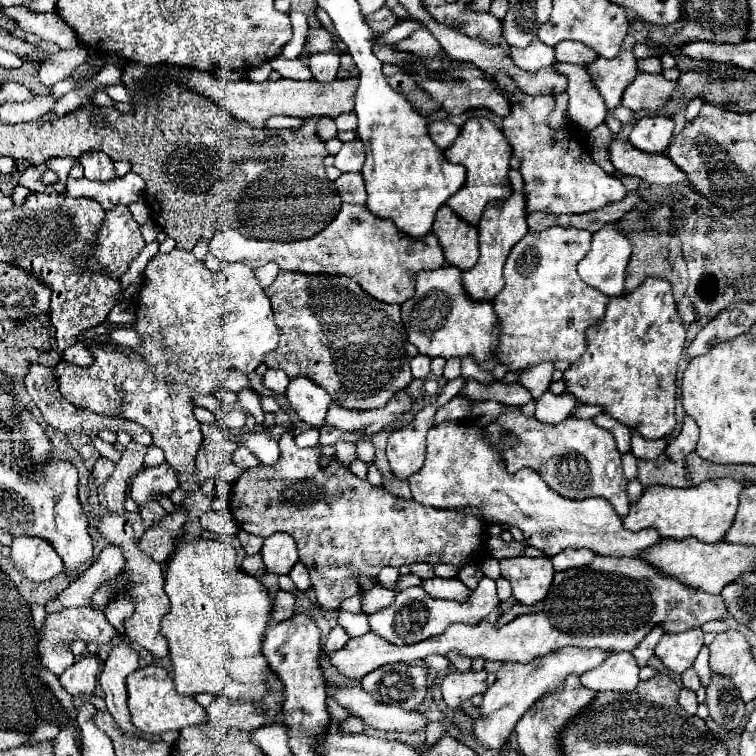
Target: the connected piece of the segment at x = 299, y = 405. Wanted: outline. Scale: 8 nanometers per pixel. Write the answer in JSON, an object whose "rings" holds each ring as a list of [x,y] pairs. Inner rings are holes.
{"rings":[[[296,376],[290,380],[286,396],[292,408],[298,412],[300,420],[304,420],[308,426],[320,428],[320,424],[324,424],[326,408],[332,400],[324,388],[320,388],[306,376]]]}

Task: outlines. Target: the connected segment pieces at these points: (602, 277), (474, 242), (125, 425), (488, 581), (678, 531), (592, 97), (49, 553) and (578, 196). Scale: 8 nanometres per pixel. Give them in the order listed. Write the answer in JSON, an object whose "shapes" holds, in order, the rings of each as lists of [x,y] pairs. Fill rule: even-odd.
{"shapes":[[[[614,224],[592,236],[590,252],[578,264],[578,276],[606,296],[620,296],[624,290],[626,264],[632,254],[628,238]]],[[[444,204],[438,210],[432,232],[438,236],[448,264],[468,270],[478,262],[478,228],[462,220],[450,206]]],[[[30,362],[28,364],[28,374],[24,374],[24,386],[28,390],[28,394],[32,396],[34,404],[38,406],[42,418],[46,420],[46,424],[62,430],[62,432],[82,432],[82,434],[98,434],[102,428],[108,428],[112,432],[116,430],[126,430],[132,434],[132,438],[140,444],[152,444],[148,432],[132,422],[132,420],[120,420],[120,418],[112,418],[112,416],[96,416],[96,414],[90,414],[90,412],[84,412],[84,410],[78,410],[74,408],[72,404],[68,404],[62,396],[60,396],[60,390],[58,390],[58,382],[56,382],[56,374],[54,374],[54,368],[52,366],[42,366],[42,364],[36,364],[36,362]]],[[[484,576],[478,584],[478,588],[472,592],[470,600],[460,604],[454,600],[436,600],[430,598],[422,588],[406,588],[396,596],[396,604],[378,610],[376,614],[370,614],[370,628],[384,640],[392,644],[416,644],[428,636],[436,636],[444,632],[448,624],[460,622],[460,624],[478,624],[482,622],[492,610],[496,610],[500,604],[496,594],[496,582],[488,576]]],[[[732,478],[706,480],[704,484],[690,488],[672,488],[672,486],[648,486],[642,496],[630,504],[630,514],[622,518],[624,528],[628,530],[644,530],[654,528],[662,538],[696,538],[700,542],[720,542],[726,530],[730,528],[736,508],[738,496],[744,484]]],[[[554,62],[552,64],[560,74],[568,76],[568,96],[570,96],[570,104],[568,104],[568,116],[572,120],[572,124],[580,130],[594,130],[598,124],[604,122],[606,118],[606,106],[602,96],[598,94],[598,90],[594,88],[586,68],[582,66],[574,66],[574,64],[564,64],[564,62]]],[[[18,536],[10,546],[16,568],[34,582],[50,580],[62,572],[62,560],[48,540],[38,536]]],[[[502,70],[494,74],[494,80],[510,96],[510,114],[504,118],[502,134],[508,138],[514,148],[514,156],[520,160],[528,212],[582,214],[626,196],[626,188],[620,178],[606,174],[594,162],[588,152],[586,138],[580,138],[580,130],[550,128],[548,118],[556,106],[554,96],[530,96],[522,92],[514,78]]]]}

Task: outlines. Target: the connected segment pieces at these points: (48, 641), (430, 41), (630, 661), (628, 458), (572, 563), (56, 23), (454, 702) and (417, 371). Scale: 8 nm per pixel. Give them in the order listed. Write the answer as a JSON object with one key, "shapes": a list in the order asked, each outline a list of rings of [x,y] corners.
{"shapes":[[[[80,606],[80,608],[72,608],[72,610],[62,610],[54,616],[46,616],[46,624],[44,624],[44,636],[40,640],[40,652],[42,652],[42,662],[44,666],[60,676],[66,668],[70,668],[74,664],[74,654],[68,652],[66,644],[70,640],[84,640],[84,642],[96,642],[96,644],[106,644],[116,636],[116,630],[108,624],[106,616],[98,610],[98,608],[90,608],[90,606]]],[[[426,28],[414,32],[406,40],[400,40],[396,44],[396,50],[400,50],[400,52],[414,52],[420,58],[432,58],[432,56],[438,56],[442,52],[438,40]]],[[[618,652],[608,656],[600,668],[586,672],[580,682],[596,692],[632,692],[640,684],[640,666],[630,652]]],[[[632,452],[622,454],[622,466],[624,466],[624,474],[628,480],[636,478],[636,456]]],[[[566,548],[560,554],[552,556],[552,564],[554,564],[554,570],[560,572],[560,570],[586,566],[586,564],[590,564],[594,560],[594,556],[596,554],[592,550],[588,550],[588,548]]],[[[12,6],[4,10],[8,18],[16,20],[16,24],[24,30],[40,34],[44,40],[56,42],[60,48],[74,48],[78,46],[76,32],[64,24],[64,20],[56,12],[32,12],[32,10],[22,10],[20,6]]],[[[468,670],[468,672],[448,672],[446,678],[442,680],[442,698],[446,702],[448,708],[456,710],[460,708],[462,702],[470,700],[476,694],[484,694],[488,690],[486,684],[486,672],[476,672],[476,670]]],[[[418,354],[418,356],[412,360],[412,364],[410,364],[410,368],[412,368],[412,376],[424,380],[424,378],[430,374],[430,362],[432,362],[430,356],[426,356],[426,354],[424,354],[424,356]]]]}

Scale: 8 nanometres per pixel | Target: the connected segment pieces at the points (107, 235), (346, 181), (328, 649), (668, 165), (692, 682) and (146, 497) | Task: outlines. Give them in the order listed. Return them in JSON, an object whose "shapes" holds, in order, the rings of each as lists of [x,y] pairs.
{"shapes":[[[[116,204],[106,210],[102,226],[94,236],[94,254],[92,260],[98,262],[112,280],[124,276],[130,268],[130,262],[142,252],[144,240],[134,222],[128,206]]],[[[356,172],[342,174],[334,184],[336,184],[338,196],[340,196],[342,202],[358,204],[358,206],[366,204],[366,190],[364,190],[362,174],[356,174]]],[[[340,626],[332,628],[330,634],[328,634],[328,640],[326,640],[324,648],[322,648],[322,654],[324,654],[326,658],[330,658],[330,656],[332,656],[340,646],[344,646],[348,640],[350,640],[350,636],[348,636]]],[[[614,140],[608,144],[610,160],[618,172],[638,176],[644,182],[660,186],[690,186],[688,174],[680,170],[666,154],[648,154],[632,148],[628,140]]],[[[688,668],[688,670],[682,674],[682,684],[684,684],[686,688],[692,688],[692,690],[698,690],[698,688],[700,688],[700,678],[698,678],[698,674],[696,674],[694,668]]],[[[160,464],[158,468],[140,470],[130,482],[130,498],[140,506],[148,502],[158,502],[160,496],[168,496],[178,488],[176,472],[168,468],[168,464]]]]}

